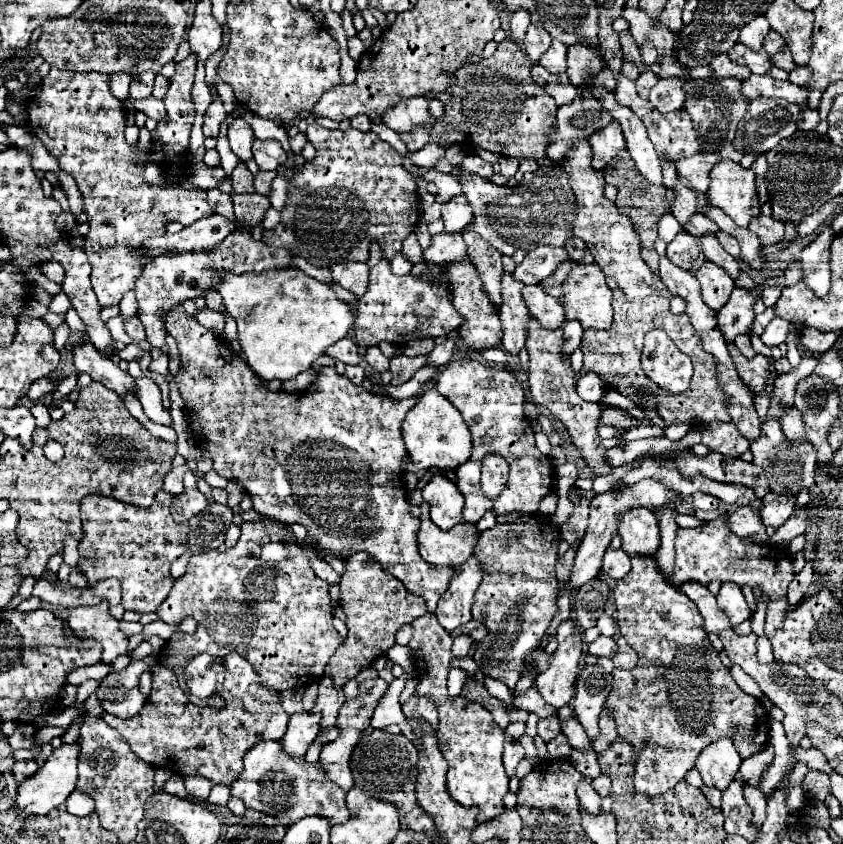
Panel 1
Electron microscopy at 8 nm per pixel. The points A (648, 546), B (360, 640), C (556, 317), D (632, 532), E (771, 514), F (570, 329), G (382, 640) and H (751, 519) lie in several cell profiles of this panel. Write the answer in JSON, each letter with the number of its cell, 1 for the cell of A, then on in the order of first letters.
{"A":1,"B":2,"C":3,"D":1,"E":4,"F":5,"G":2,"H":6}

